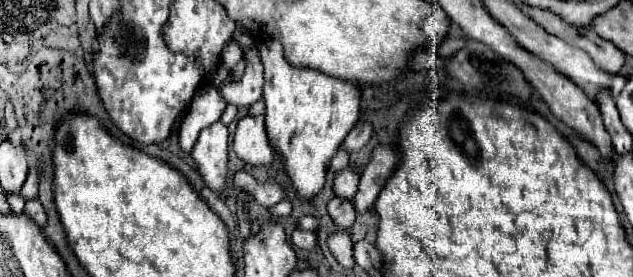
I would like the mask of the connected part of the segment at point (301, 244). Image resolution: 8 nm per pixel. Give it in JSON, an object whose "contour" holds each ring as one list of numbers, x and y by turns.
{"contour":[[302,232,302,234,292,234,292,244,304,252,314,252,318,248,318,236,316,232]]}

